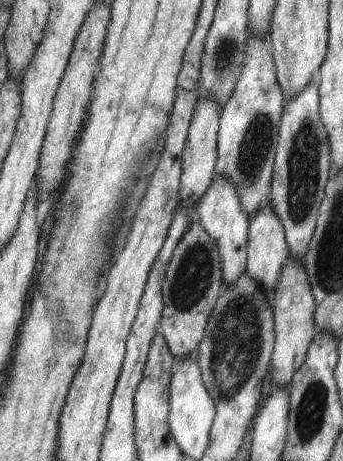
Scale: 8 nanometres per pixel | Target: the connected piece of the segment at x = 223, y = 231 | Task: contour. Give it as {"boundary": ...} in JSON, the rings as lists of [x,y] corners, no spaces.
{"boundary":[[[216,175],[211,189],[203,197],[199,205],[199,218],[202,227],[217,243],[221,257],[224,288],[239,281],[239,277],[247,271],[249,223],[252,218],[243,210],[235,185],[225,177]]]}

